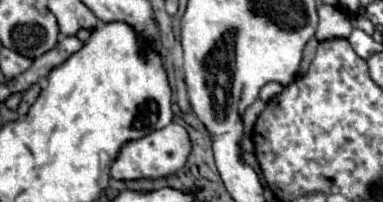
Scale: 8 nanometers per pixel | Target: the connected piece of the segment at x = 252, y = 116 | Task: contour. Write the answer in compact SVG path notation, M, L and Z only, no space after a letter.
M258 99L242 114L243 126L246 133L250 134L252 132L254 123L259 114L265 109L265 106L266 103Z

